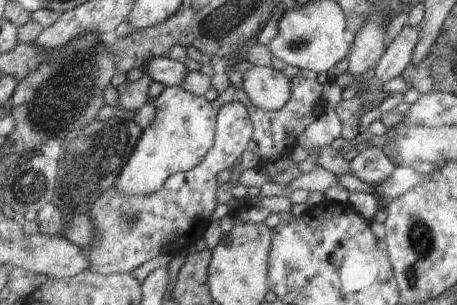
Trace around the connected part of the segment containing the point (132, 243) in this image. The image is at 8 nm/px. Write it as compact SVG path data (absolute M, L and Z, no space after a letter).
M241 102L226 103L218 115L218 128L216 131L216 142L213 149L205 156L203 162L188 172L179 172L173 174L166 182L163 188L149 195L128 196L117 186L110 187L93 204L88 215L93 215L95 223L95 241L90 243L84 254L90 261L92 272L98 272L103 275L109 274L130 274L133 269L145 265L149 259L159 257L165 253L170 255L186 252L190 246L199 247L203 241L203 235L211 223L211 213L217 207L217 175L223 171L231 171L238 163L241 155L245 153L249 141L254 137L253 123L247 104Z

